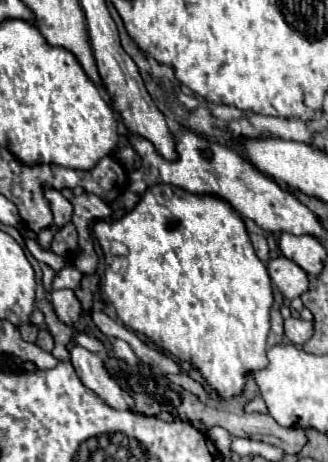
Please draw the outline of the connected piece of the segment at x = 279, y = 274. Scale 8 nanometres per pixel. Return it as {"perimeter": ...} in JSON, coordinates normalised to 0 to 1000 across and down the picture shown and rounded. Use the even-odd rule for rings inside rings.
{"perimeter":[[[869,554],[820,563],[814,584],[820,584],[820,597],[826,597],[832,615],[845,619],[845,628],[881,649],[918,641],[942,619],[936,589],[918,584],[899,567],[875,563]]]}

